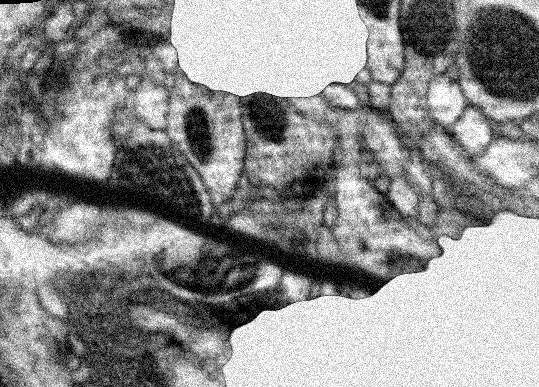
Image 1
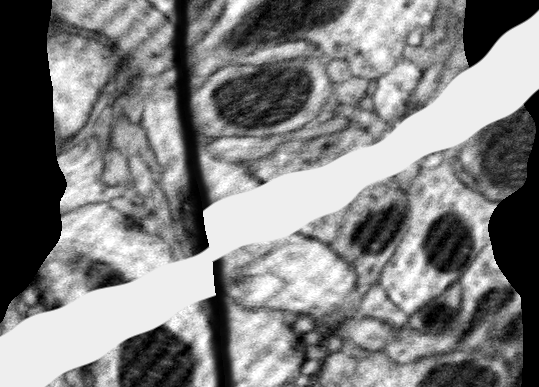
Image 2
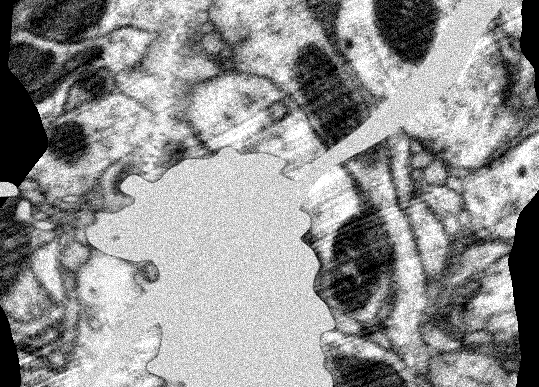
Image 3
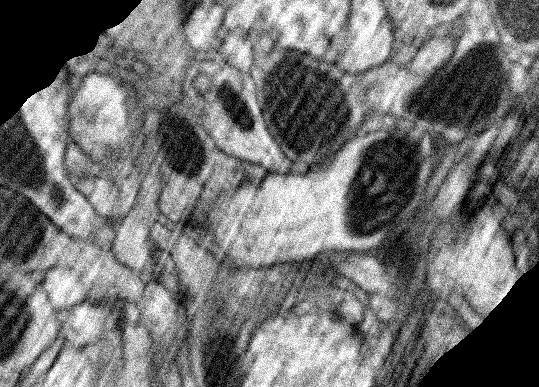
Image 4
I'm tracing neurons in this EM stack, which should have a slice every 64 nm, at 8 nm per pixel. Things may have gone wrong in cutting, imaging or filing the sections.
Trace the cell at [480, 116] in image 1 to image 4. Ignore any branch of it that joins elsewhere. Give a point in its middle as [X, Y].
[84, 325]

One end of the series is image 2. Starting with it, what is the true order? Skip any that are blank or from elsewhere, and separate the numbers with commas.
2, 3, 4, 1

